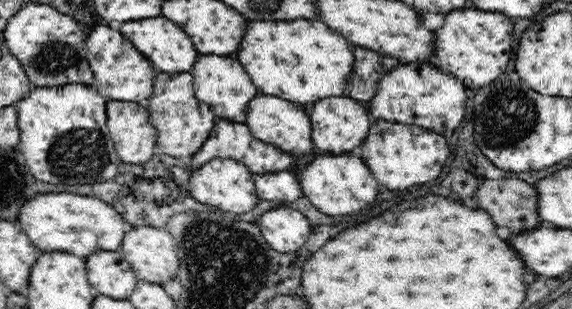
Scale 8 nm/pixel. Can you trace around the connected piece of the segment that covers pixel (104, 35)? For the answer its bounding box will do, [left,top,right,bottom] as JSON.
[85,25,154,103]

